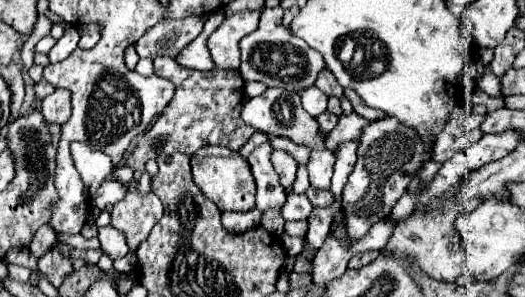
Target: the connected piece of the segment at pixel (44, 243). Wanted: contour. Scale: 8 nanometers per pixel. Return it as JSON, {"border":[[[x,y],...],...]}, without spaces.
{"border":[[[45,223],[45,225],[41,225],[41,227],[37,229],[37,233],[35,233],[33,241],[31,241],[31,251],[33,251],[33,253],[35,253],[35,257],[39,259],[45,251],[53,249],[55,245],[57,245],[55,229],[53,229],[53,227],[49,227],[49,223]]]}

